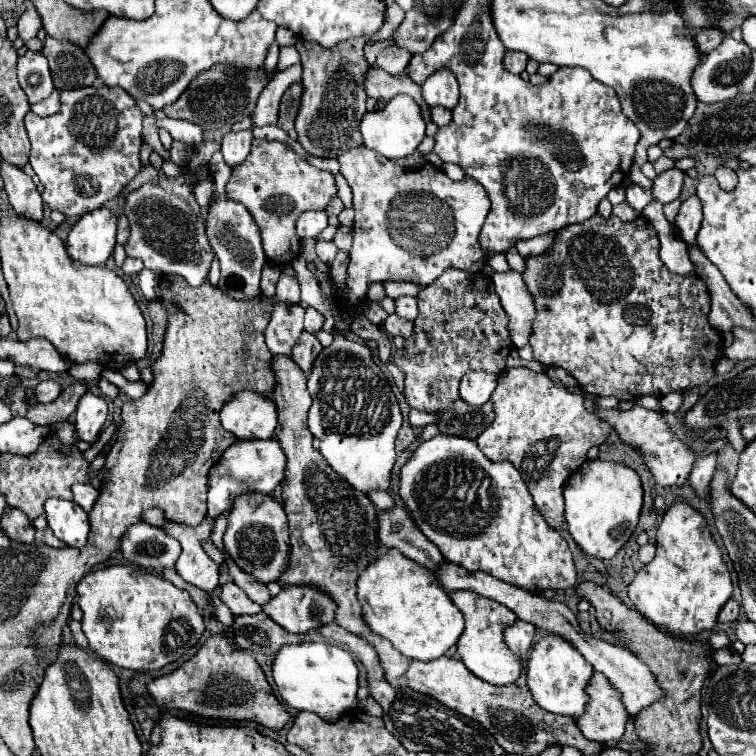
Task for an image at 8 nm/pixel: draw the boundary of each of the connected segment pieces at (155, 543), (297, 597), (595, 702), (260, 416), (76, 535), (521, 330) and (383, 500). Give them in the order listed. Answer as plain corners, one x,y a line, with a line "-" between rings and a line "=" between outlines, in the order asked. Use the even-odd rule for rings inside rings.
136,523
122,539
122,555
138,567
160,573
164,567
174,567
182,547
180,541
166,535
160,527
=
286,587
262,611
292,633
308,633
334,621
334,601
312,587
=
594,673
586,693
590,695
590,703
586,713
576,719
578,729
590,741
618,741
624,735
624,725
630,717
622,705
622,695
602,673
=
238,393
238,397
234,397
222,407
220,419
222,419
222,427
234,433
238,439
272,439
274,429
278,425
276,405
258,393
=
48,499
44,503
44,515
54,535
68,547
86,545
90,523
86,511
82,511
80,505
64,499
=
508,269
506,273
494,273
492,281
510,319
512,343
516,349
520,349
528,343
528,337
532,333
532,321
536,315
534,301
524,285
522,275
514,269
=
376,489
374,493
370,493
368,495
374,503
376,503
376,507
378,507
378,511
390,511
396,503
394,503
394,499
390,497
390,493
388,491
384,491
384,489

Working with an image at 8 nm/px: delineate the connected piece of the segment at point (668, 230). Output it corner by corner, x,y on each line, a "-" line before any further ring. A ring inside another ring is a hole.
652,199
642,213
648,217
660,237
660,259
674,273
694,273
694,263
688,257
688,245
682,241
678,229
666,221
662,213
662,203

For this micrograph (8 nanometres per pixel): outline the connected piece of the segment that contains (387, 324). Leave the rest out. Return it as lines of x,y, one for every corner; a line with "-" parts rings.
392,313
392,315
388,315
386,317
386,321
384,321
384,329
394,337
394,335
402,335
404,339
408,339
410,337
410,333
412,333
412,321
406,321
406,319
402,319
402,317
398,317
396,313

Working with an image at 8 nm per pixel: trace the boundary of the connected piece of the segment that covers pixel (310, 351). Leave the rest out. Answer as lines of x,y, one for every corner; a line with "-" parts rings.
302,331
300,339
296,341
296,345
294,345
294,349
292,349
292,359
294,359
294,361
298,363
298,367
308,375
310,369
312,369
312,363
314,363
314,359
318,357
320,351
322,351
322,345
318,343
316,335

